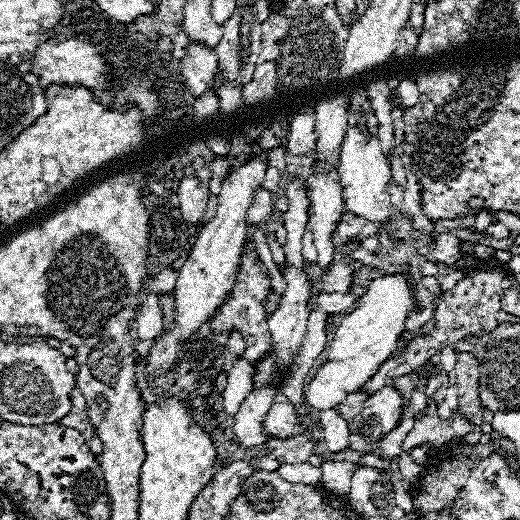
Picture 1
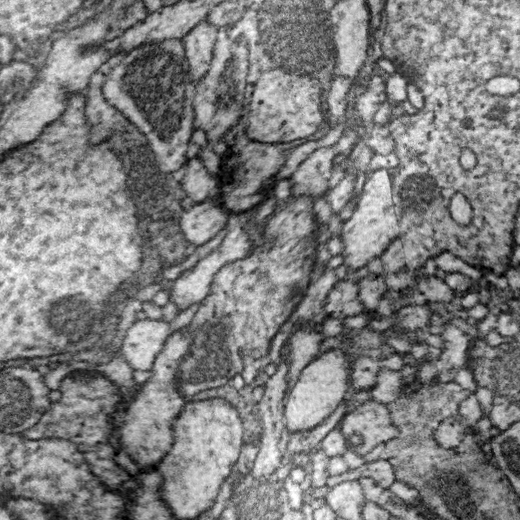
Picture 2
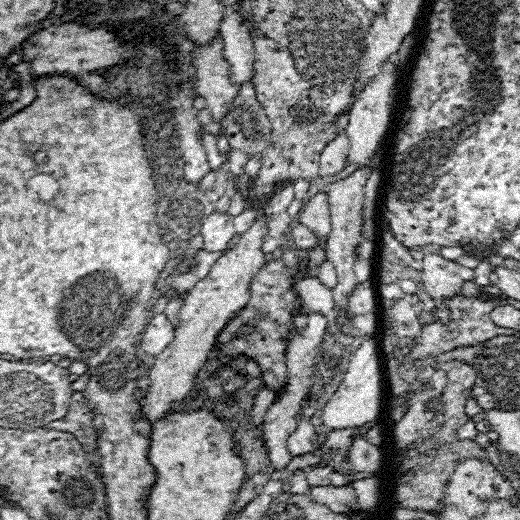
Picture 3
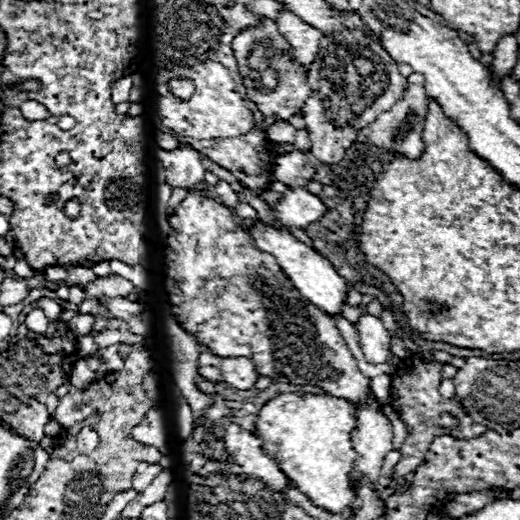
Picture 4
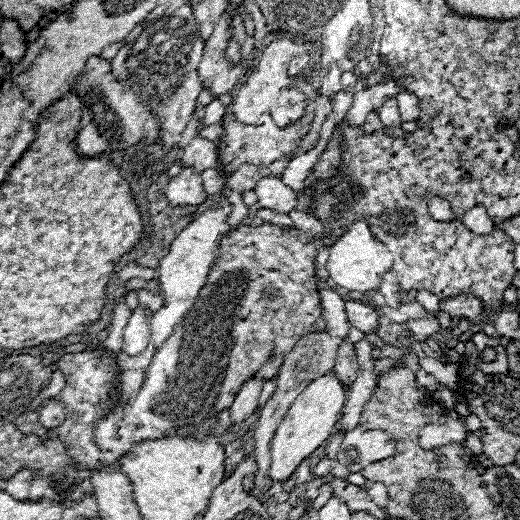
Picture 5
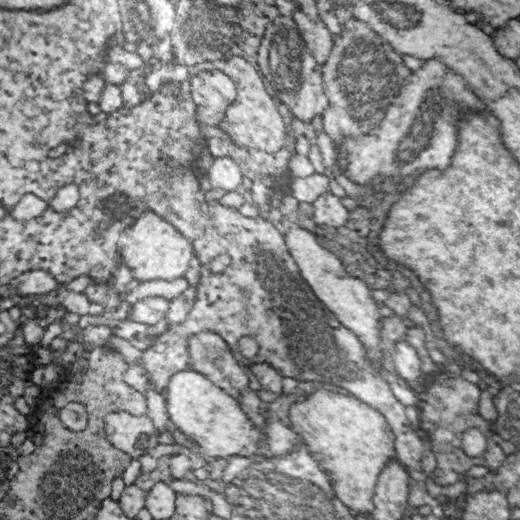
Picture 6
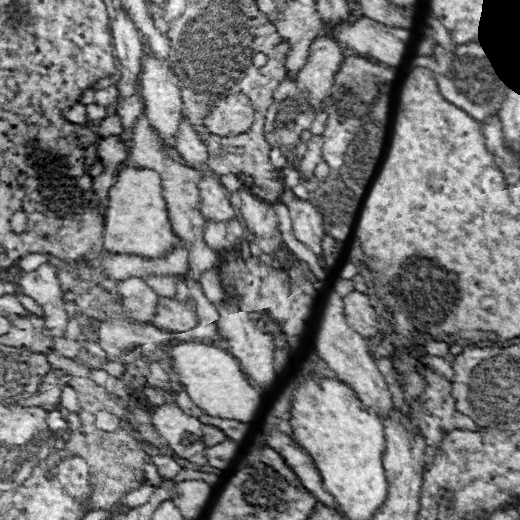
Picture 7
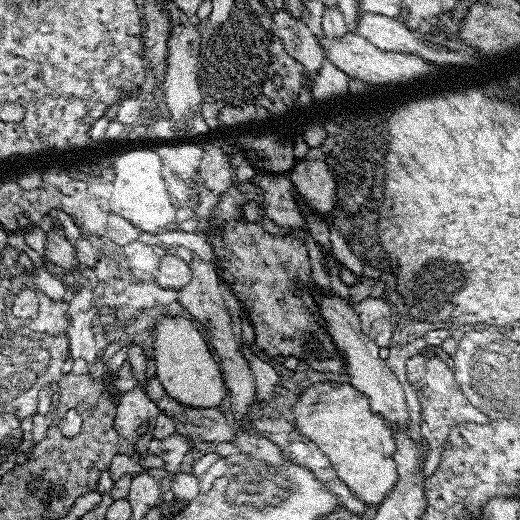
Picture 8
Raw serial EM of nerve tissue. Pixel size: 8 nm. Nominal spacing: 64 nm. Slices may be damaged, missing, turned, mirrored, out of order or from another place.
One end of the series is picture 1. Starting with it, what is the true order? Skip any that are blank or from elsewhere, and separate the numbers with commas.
1, 3, 7, 8, 2, 4, 5, 6

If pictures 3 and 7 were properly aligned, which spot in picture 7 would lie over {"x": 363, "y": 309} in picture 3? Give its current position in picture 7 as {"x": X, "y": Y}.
{"x": 184, "y": 325}

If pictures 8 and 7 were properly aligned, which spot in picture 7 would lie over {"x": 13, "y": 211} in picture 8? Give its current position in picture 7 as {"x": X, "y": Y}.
{"x": 1, "y": 258}

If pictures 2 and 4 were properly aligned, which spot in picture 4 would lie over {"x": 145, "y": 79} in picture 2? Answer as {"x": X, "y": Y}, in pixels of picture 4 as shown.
{"x": 363, "y": 77}

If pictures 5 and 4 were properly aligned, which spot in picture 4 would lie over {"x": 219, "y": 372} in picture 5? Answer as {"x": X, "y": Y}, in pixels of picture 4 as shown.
{"x": 278, "y": 352}

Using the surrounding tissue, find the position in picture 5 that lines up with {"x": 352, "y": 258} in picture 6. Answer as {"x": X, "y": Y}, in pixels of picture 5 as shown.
{"x": 164, "y": 236}

